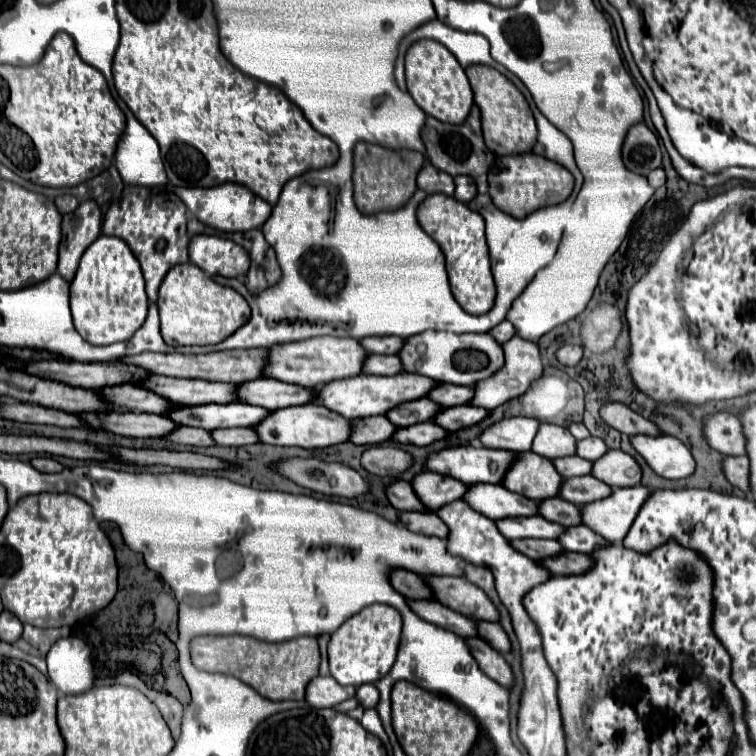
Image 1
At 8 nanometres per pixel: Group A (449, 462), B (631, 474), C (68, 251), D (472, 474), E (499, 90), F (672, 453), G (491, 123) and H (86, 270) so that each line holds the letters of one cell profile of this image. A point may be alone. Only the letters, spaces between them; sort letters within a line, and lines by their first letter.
A D
B
C
E G
F
H

